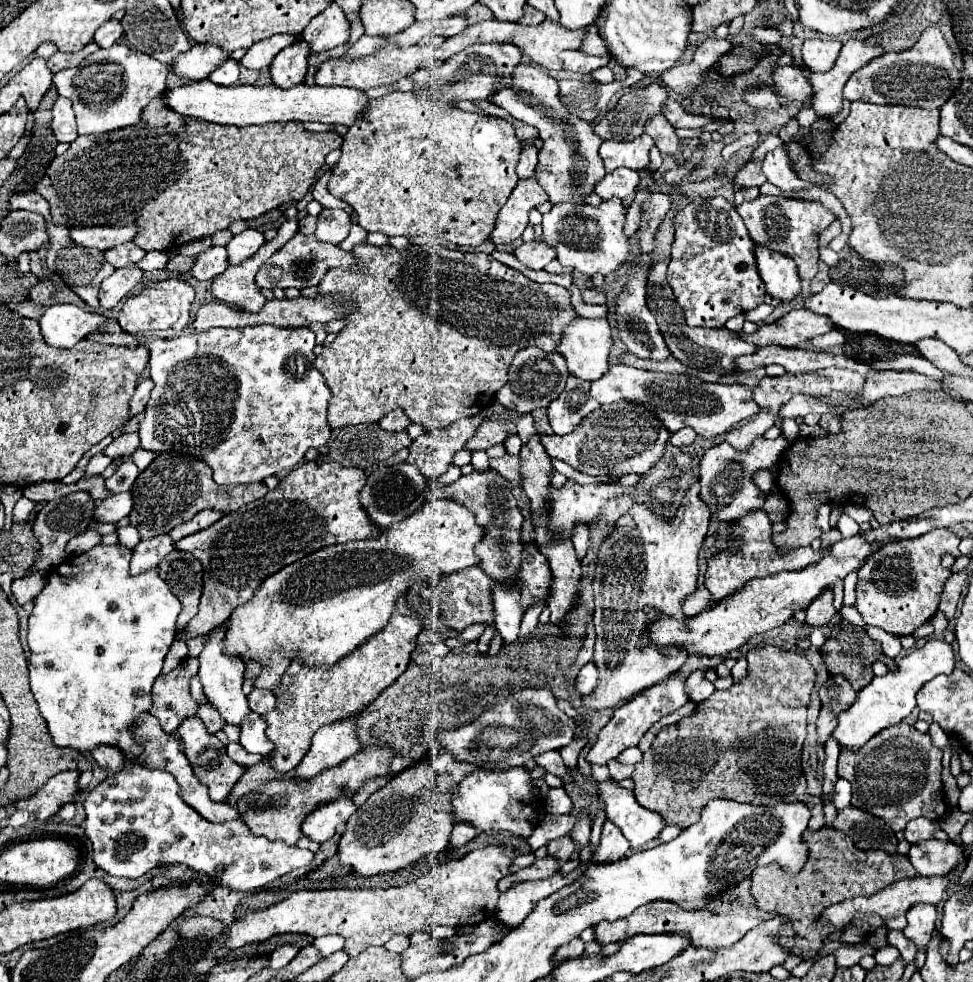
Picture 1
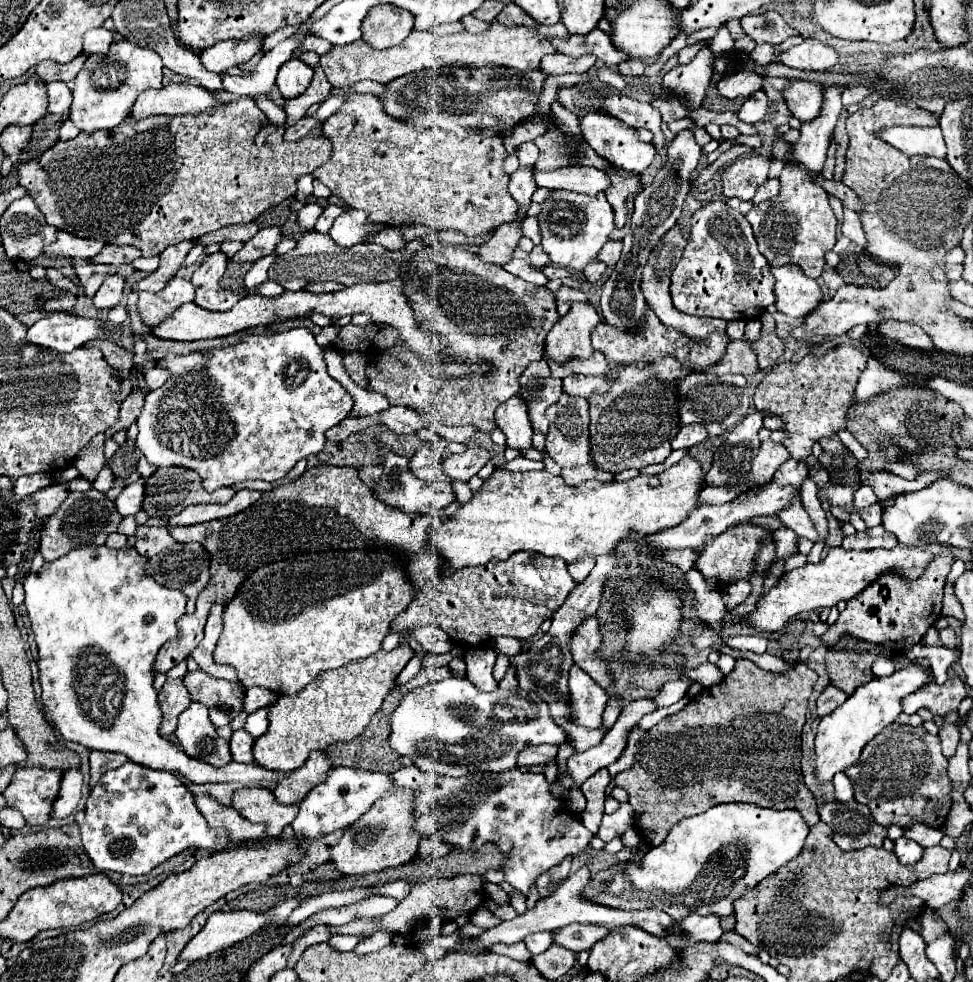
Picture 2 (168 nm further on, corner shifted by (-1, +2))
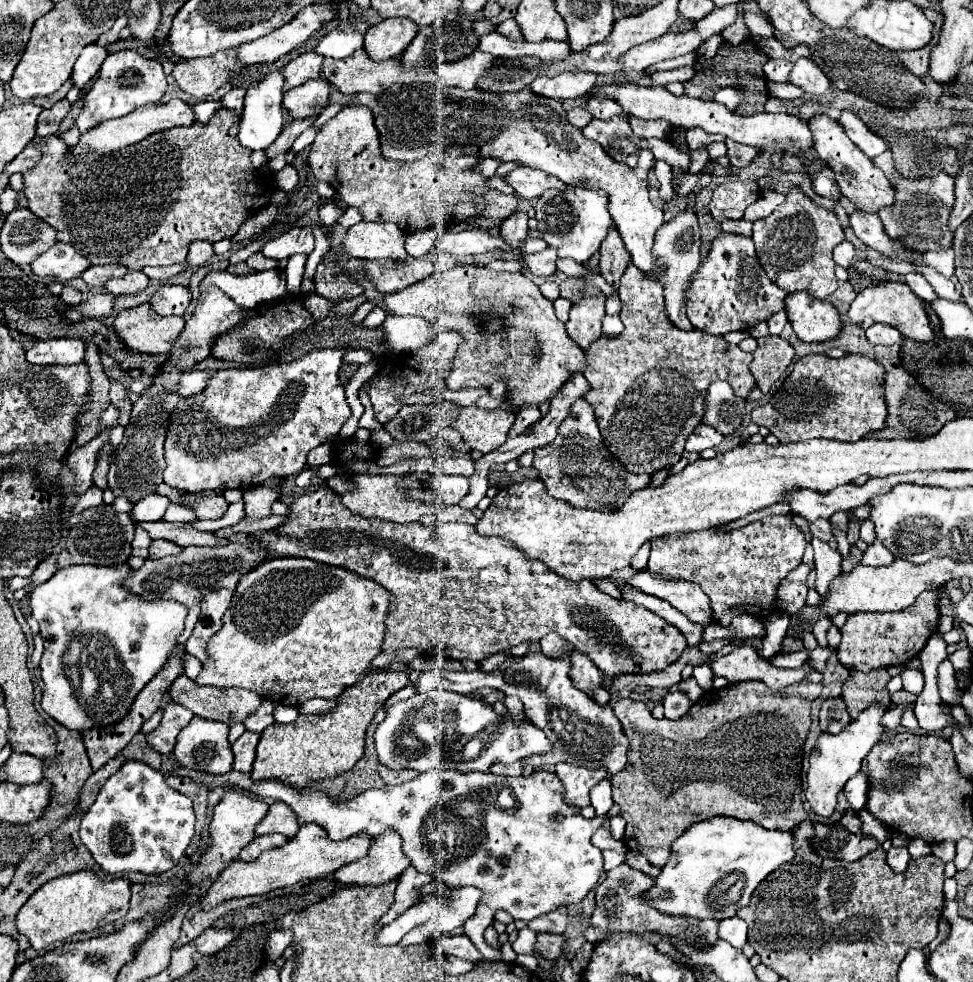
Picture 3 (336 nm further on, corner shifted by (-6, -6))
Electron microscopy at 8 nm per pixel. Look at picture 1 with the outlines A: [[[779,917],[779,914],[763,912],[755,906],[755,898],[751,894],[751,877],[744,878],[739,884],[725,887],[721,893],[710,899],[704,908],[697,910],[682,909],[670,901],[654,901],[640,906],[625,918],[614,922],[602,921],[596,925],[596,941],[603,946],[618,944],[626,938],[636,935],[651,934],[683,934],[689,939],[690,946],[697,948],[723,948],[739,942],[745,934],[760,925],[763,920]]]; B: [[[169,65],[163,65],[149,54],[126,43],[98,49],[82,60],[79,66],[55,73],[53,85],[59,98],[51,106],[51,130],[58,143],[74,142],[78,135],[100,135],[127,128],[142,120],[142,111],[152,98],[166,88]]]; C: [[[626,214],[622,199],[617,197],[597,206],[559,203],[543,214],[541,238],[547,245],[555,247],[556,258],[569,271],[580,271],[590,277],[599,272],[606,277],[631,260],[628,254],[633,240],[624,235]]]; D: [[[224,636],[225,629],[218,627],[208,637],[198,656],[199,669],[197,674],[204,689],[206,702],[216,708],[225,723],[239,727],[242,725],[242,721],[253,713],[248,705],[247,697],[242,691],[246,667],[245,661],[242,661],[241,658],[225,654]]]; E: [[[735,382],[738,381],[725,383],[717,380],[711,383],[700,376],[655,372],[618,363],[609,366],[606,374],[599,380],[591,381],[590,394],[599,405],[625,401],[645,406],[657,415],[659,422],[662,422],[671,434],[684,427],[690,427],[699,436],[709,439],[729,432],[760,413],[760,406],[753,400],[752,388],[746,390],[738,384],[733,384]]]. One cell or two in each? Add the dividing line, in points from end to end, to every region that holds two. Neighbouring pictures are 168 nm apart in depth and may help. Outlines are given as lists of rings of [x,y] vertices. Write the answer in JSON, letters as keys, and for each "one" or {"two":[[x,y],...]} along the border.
{"A":"one","B":{"two":[[59,96],[62,95],[71,102],[76,131],[79,134]]},"C":"one","D":"one","E":"one"}

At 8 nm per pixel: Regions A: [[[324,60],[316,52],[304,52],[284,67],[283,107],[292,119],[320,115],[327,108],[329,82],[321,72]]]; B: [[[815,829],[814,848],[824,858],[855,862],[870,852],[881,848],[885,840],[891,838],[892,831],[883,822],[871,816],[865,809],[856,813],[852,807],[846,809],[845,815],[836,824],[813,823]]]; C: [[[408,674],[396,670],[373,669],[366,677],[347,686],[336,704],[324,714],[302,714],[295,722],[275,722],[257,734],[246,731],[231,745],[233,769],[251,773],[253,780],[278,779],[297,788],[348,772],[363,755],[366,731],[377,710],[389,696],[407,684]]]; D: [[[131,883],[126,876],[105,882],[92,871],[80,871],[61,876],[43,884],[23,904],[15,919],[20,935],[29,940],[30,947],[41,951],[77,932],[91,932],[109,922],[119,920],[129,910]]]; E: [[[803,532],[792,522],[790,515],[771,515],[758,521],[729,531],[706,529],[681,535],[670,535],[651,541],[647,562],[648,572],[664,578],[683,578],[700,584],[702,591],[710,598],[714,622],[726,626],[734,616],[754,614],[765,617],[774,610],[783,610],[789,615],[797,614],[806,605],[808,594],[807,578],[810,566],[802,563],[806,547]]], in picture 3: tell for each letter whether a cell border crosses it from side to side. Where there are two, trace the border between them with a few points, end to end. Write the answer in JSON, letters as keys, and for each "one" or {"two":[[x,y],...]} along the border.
{"A":{"two":[[322,77],[308,79],[285,91]]},"B":{"two":[[859,813],[862,830],[866,834],[875,837],[881,843]]},"C":{"two":[[259,734],[255,753],[251,772]]},"D":"one","E":{"two":[[801,563],[794,567],[779,582],[775,592],[775,605],[778,608]]}}

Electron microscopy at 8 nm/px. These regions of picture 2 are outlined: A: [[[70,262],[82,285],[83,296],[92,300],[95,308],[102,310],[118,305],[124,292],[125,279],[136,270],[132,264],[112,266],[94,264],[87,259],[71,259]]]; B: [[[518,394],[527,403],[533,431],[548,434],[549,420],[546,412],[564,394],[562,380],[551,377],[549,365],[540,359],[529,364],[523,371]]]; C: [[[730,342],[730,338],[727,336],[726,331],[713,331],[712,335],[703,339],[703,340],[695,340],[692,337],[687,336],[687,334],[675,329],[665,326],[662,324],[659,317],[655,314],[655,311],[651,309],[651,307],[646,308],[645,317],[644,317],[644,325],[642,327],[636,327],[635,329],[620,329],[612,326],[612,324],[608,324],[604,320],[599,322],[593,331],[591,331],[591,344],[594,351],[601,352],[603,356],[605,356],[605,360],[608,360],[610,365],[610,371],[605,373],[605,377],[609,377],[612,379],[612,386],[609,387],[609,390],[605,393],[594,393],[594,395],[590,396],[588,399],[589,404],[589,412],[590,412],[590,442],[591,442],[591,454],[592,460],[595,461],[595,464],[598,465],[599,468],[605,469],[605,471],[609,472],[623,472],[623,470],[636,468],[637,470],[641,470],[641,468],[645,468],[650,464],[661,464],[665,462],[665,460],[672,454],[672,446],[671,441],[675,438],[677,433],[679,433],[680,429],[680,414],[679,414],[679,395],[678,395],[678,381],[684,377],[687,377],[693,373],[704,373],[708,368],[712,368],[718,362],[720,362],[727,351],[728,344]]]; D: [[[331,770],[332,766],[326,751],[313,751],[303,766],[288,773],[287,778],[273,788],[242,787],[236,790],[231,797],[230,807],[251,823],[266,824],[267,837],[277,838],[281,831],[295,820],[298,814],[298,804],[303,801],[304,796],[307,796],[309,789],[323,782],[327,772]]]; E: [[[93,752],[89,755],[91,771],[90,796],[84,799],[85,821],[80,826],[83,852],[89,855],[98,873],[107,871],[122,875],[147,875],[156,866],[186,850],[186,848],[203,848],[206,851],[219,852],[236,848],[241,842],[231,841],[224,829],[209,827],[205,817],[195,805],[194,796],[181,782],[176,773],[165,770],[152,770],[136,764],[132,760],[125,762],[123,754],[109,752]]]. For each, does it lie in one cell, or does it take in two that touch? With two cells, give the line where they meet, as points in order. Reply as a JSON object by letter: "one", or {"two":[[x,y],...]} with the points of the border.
{"A":{"two":[[124,279],[118,274],[109,275],[94,292],[92,299]]},"B":"one","C":"one","D":{"two":[[272,788],[272,795],[278,802],[284,804],[295,803],[297,805]]},"E":{"two":[[125,762],[109,769],[91,788]]}}

